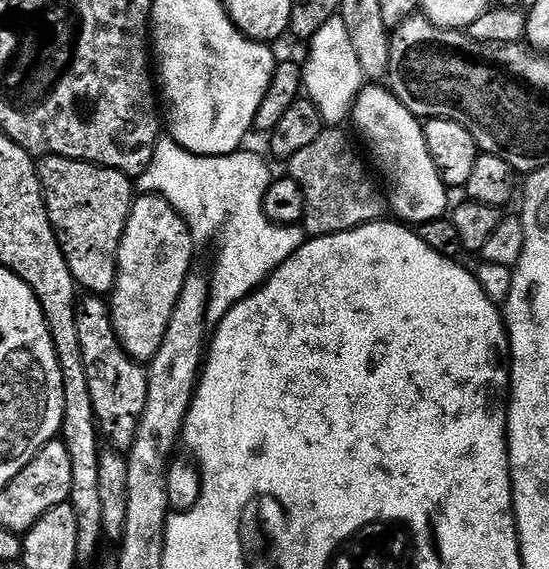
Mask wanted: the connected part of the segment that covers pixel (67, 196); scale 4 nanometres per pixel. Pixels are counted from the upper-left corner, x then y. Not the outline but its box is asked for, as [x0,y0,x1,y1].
[38,157,133,295]

